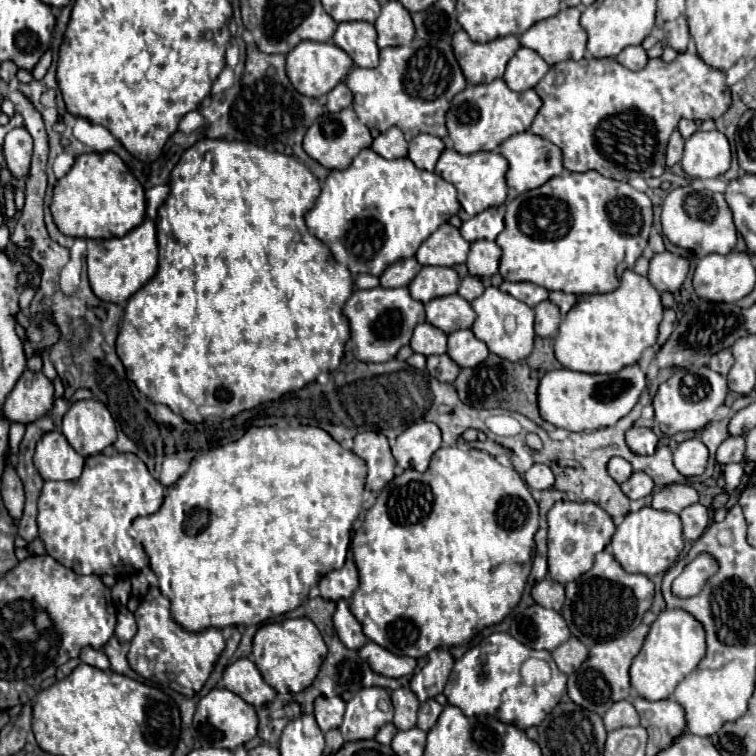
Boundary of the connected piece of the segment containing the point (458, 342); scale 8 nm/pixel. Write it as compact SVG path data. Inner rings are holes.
M456 330L448 336L448 356L460 366L476 366L490 354L488 346L478 340L472 330Z

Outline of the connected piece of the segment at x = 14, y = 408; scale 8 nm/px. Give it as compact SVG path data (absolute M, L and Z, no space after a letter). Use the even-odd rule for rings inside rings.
M24 370L8 394L2 410L10 422L34 422L54 404L54 386L42 372Z

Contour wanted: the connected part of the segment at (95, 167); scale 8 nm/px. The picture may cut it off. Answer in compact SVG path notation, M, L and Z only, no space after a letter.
M90 152L80 154L72 170L58 180L50 210L62 234L72 238L106 238L106 232L110 236L122 236L142 224L146 198L142 184L132 176L118 154Z

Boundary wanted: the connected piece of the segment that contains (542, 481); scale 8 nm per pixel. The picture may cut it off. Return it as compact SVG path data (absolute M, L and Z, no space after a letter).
M534 464L526 474L526 482L534 490L548 490L554 486L554 474L546 464Z

